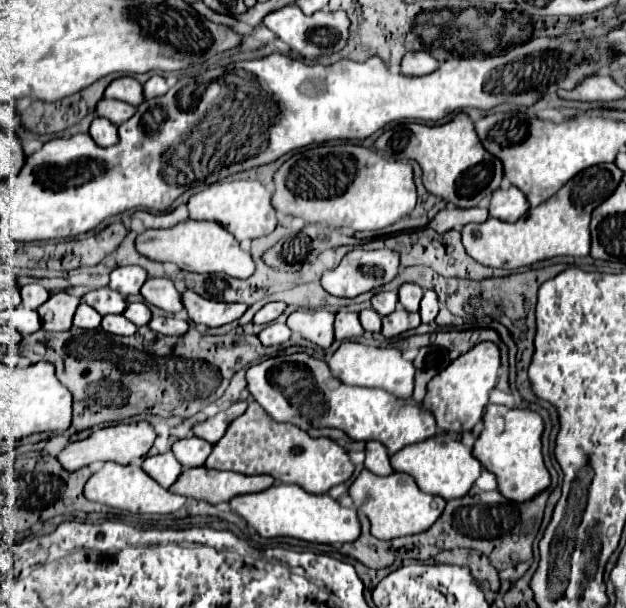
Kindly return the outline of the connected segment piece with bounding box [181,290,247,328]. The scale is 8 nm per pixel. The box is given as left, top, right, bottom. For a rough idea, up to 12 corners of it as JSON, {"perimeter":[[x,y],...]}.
{"perimeter":[[181,294],[189,320],[217,328],[239,320],[247,306]]}

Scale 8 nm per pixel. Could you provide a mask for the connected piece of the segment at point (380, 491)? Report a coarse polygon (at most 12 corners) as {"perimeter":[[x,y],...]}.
{"perimeter":[[369,470],[349,486],[379,540],[425,532],[445,508],[411,476]]}

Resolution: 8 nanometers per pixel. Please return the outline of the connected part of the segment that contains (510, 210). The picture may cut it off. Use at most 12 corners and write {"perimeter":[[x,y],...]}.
{"perimeter":[[515,186],[495,190],[489,218],[517,222],[529,210]]}

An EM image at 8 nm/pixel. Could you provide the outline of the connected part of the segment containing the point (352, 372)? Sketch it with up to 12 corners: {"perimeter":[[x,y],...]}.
{"perimeter":[[343,342],[327,360],[349,386],[413,394],[415,368],[395,348]]}

